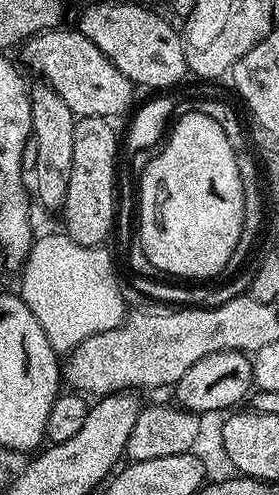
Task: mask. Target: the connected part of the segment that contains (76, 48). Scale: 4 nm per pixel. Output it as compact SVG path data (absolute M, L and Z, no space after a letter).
M75 28L51 29L45 33L37 33L23 42L24 61L36 73L41 73L48 80L47 88L57 93L75 113L77 118L102 117L112 119L132 101L134 86L132 82L114 67L112 60L98 51L86 35Z

